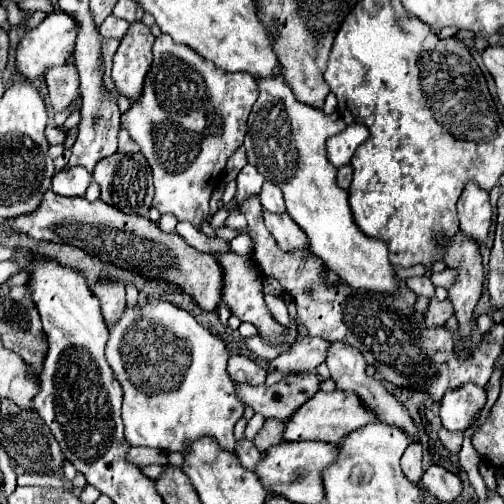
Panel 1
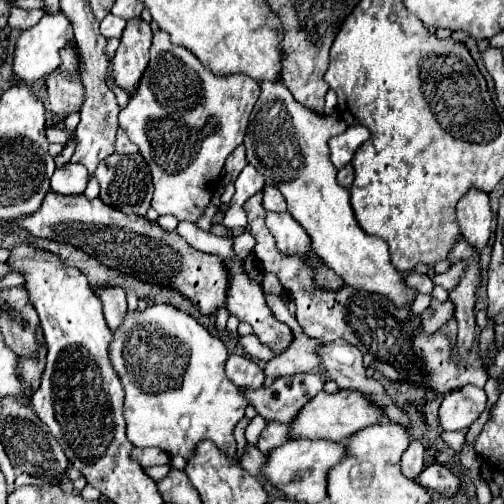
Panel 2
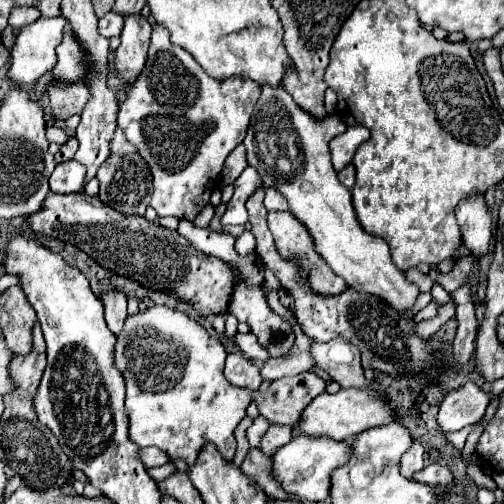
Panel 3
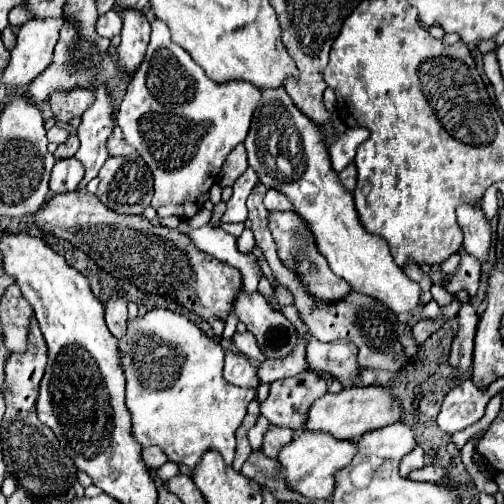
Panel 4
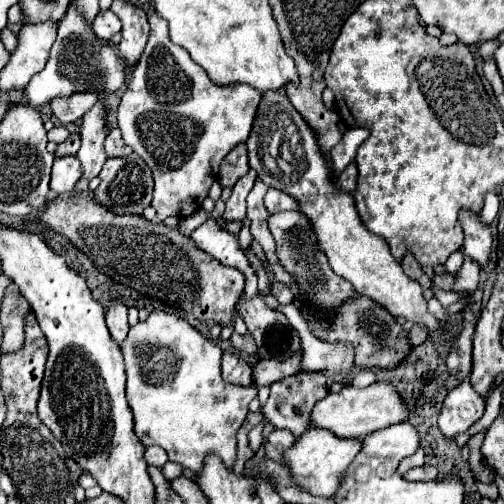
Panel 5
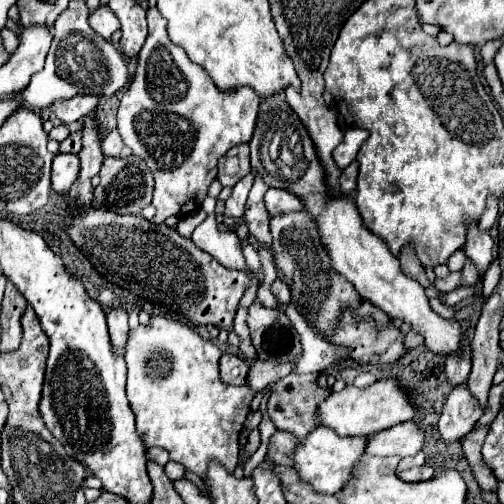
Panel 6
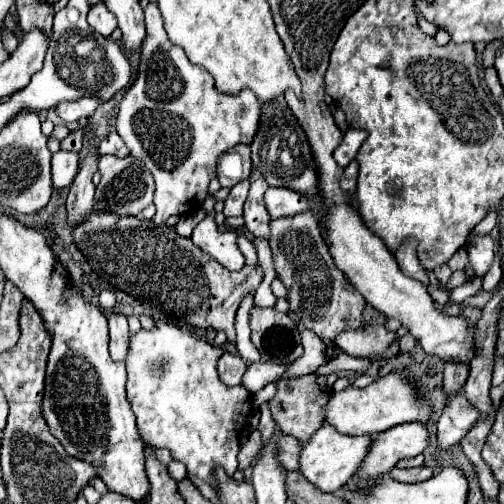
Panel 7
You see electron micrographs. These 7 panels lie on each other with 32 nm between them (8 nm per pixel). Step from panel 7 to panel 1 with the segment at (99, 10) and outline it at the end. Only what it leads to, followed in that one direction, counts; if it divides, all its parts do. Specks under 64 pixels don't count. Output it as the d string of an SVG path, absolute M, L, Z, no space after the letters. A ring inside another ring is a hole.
M108 16L108 18L102 22L102 26L100 26L100 34L102 34L104 38L118 38L118 40L122 40L122 38L126 36L128 28L130 28L130 24L128 24L126 20L116 18L116 16Z

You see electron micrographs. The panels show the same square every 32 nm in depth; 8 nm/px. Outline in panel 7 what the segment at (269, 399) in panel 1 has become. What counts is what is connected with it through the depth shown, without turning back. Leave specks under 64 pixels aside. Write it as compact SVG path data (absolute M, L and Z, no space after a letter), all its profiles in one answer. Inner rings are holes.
M316 374L292 376L292 378L278 380L276 382L276 394L270 400L272 420L276 422L276 426L282 432L288 432L288 434L296 436L300 442L304 442L304 440L308 440L308 436L312 436L312 432L316 432L316 428L320 428L324 424L322 406L328 402L330 396L332 396L332 390L326 386L324 378L316 376Z

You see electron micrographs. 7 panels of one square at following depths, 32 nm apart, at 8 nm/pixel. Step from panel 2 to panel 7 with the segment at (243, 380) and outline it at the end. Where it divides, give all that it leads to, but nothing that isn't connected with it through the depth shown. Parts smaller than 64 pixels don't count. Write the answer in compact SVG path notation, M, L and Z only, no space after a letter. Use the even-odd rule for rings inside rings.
M224 352L218 360L218 374L220 374L220 380L228 386L236 386L242 382L242 376L246 372L248 364L240 358L240 356L234 356L230 352Z

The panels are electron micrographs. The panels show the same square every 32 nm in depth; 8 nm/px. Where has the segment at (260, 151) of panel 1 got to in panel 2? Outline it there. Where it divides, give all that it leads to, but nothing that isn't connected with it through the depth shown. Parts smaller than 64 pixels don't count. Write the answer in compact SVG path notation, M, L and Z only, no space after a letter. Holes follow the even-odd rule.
M282 80L260 82L260 98L250 114L248 132L244 138L246 156L252 166L266 176L268 184L276 184L286 198L288 212L306 230L312 240L312 250L322 262L332 268L344 284L376 292L396 300L396 304L408 304L416 294L404 284L398 270L390 262L388 244L360 232L354 212L350 208L350 192L340 188L336 180L336 168L330 162L328 138L344 132L348 126L340 114L318 114L294 100Z

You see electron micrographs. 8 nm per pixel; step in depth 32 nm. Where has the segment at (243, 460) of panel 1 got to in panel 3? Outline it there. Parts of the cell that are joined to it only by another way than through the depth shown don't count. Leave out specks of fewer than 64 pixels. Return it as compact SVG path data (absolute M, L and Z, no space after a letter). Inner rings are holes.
M250 448L244 462L242 462L242 472L248 476L254 476L254 480L260 484L260 488L276 500L290 500L290 496L284 496L284 490L280 488L280 484L274 484L268 468L272 466L272 460L268 456L264 456L258 448Z

